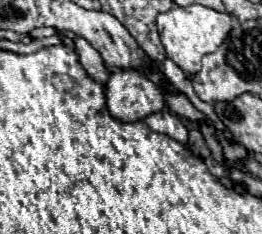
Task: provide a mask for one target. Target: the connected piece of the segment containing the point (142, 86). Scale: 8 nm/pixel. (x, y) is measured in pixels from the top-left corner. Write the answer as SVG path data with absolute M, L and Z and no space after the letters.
M135 69L113 73L105 83L105 99L109 113L123 123L143 121L165 107L161 89Z

